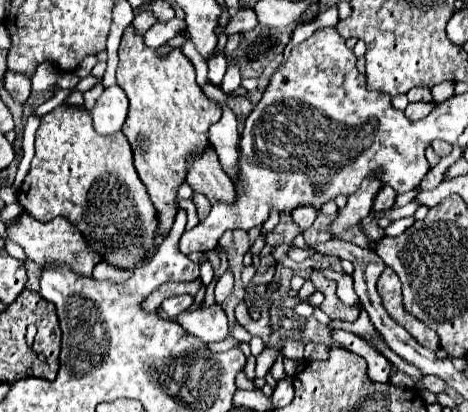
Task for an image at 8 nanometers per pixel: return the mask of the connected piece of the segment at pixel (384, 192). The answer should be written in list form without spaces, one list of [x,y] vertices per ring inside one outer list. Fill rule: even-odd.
[[[384,186],[384,188],[378,192],[376,200],[374,200],[374,212],[386,212],[386,210],[390,210],[390,208],[394,206],[394,200],[396,200],[394,188]]]

